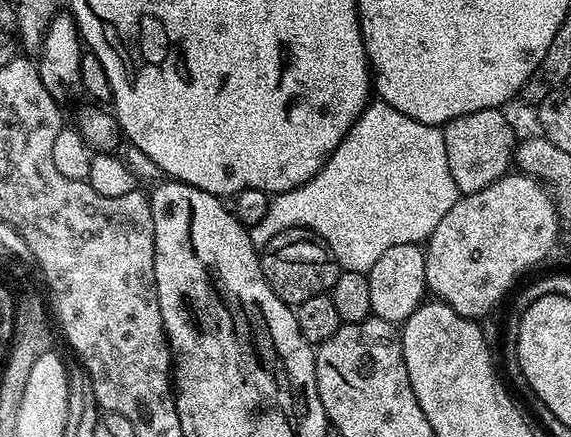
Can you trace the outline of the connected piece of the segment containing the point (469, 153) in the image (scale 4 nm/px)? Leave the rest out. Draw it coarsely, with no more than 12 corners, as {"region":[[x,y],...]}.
{"region":[[501,108],[441,126],[459,194],[506,176],[516,136]]}

